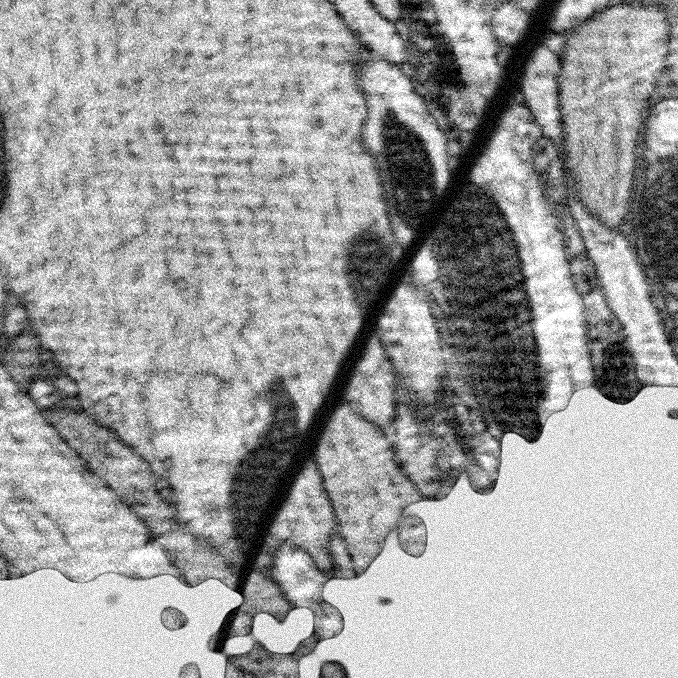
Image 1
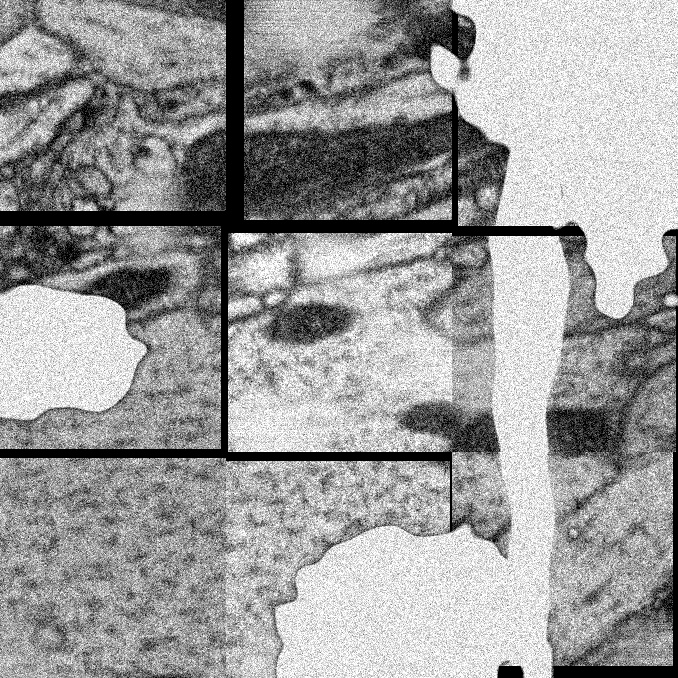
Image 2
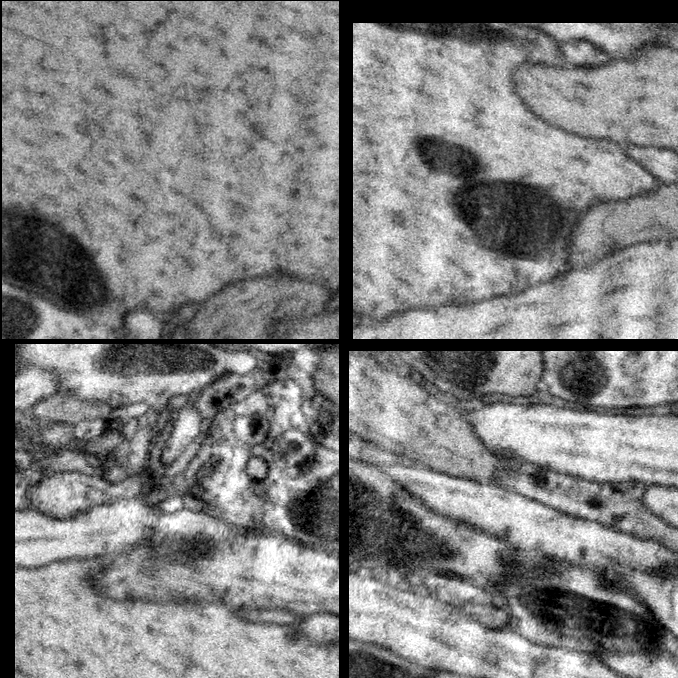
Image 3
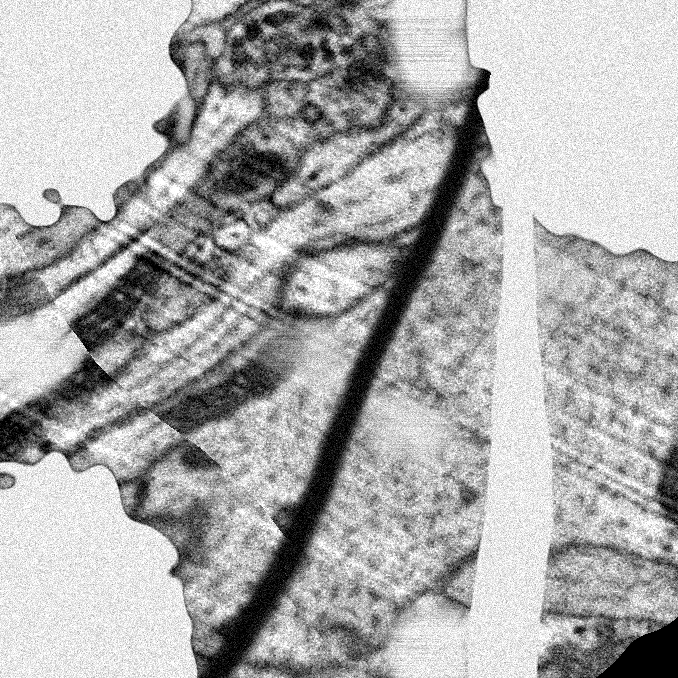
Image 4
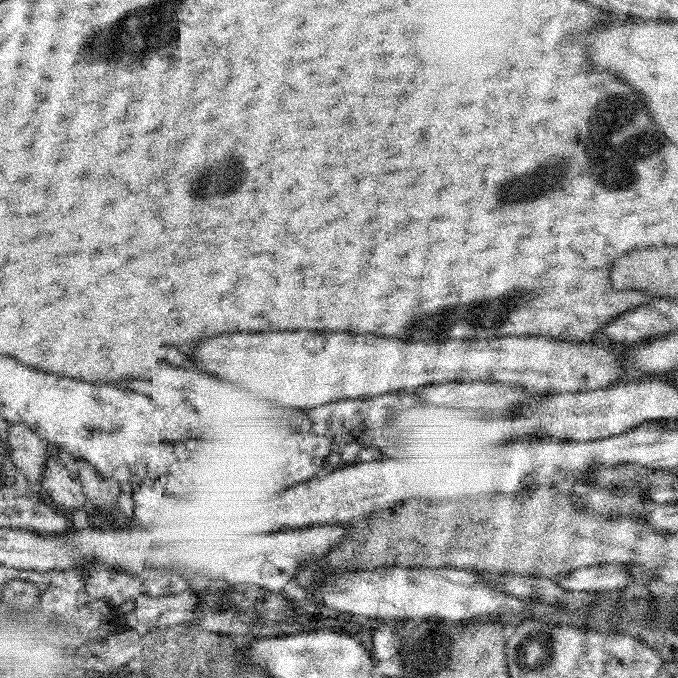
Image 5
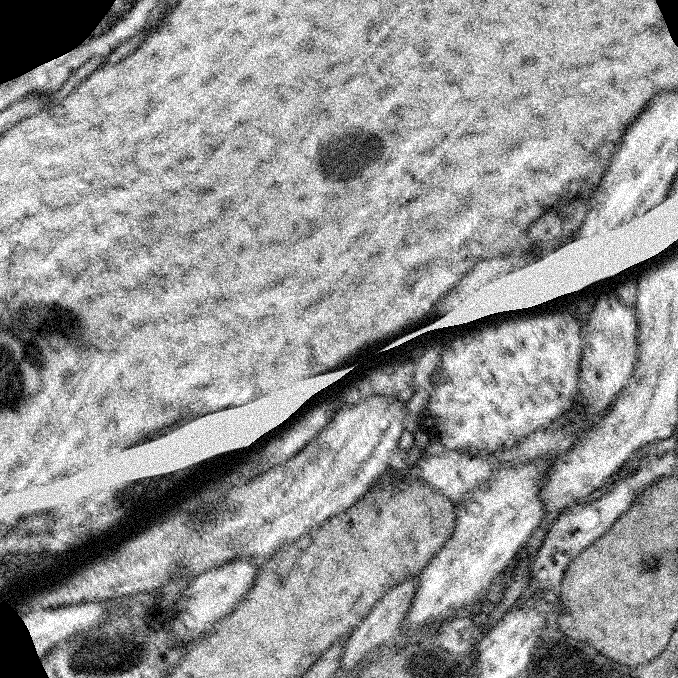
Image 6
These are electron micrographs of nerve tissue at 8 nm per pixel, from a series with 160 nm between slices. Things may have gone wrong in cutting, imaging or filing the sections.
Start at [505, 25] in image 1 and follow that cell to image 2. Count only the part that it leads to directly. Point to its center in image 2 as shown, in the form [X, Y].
[4, 200]

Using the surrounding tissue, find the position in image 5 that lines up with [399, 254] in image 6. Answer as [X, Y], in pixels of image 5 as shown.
[244, 275]

